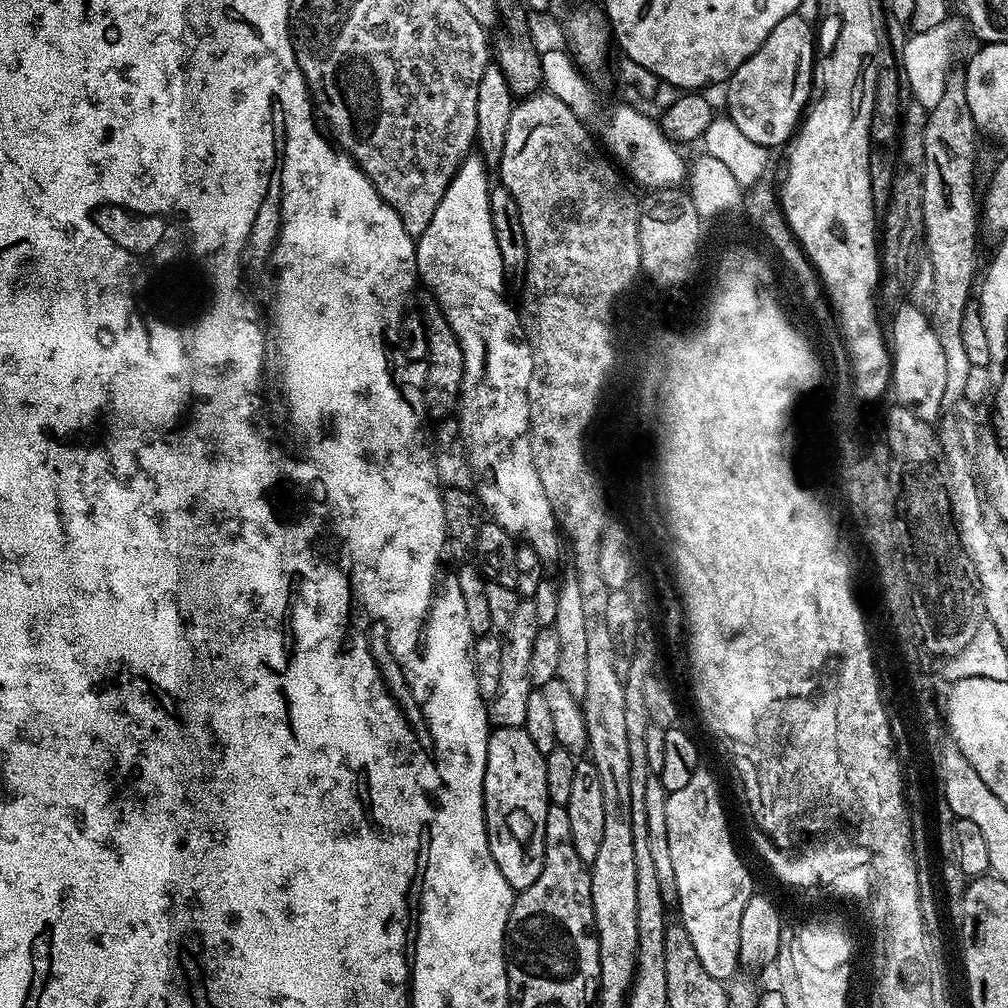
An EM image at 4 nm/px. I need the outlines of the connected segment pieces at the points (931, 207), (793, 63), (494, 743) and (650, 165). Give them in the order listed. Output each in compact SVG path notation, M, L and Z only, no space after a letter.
M953 70L952 73L948 75L948 81L946 82L946 90L942 90L942 98L938 101L938 106L934 106L933 108L928 109L928 121L926 122L926 166L924 167L924 235L922 237L922 244L925 244L928 247L928 254L926 254L926 260L932 264L934 270L934 292L936 292L937 298L937 308L934 313L934 327L936 333L938 334L938 342L942 342L942 355L946 357L946 394L944 395L945 401L952 402L952 400L963 401L965 399L966 394L966 381L968 381L969 373L973 370L972 363L970 362L970 358L966 354L965 349L965 340L962 338L962 318L966 314L966 310L973 303L972 300L972 282L977 281L978 272L976 276L976 228L978 232L978 200L976 204L976 136L978 137L978 129L976 123L974 122L974 118L970 114L970 102L966 102L966 82L964 81L963 71Z
M798 14L782 18L782 22L770 30L763 46L746 58L746 62L742 62L727 81L727 115L750 141L766 149L775 150L779 144L787 145L793 139L809 103L808 91L812 88L812 80L814 84L812 27Z
M497 728L488 737L488 753L484 767L484 824L488 827L488 845L490 854L502 870L502 878L514 890L523 890L534 886L538 874L542 874L544 865L544 827L546 814L550 807L546 790L545 753L530 742L530 734L519 728Z
M620 106L606 118L604 142L607 153L624 166L625 175L648 188L663 190L676 188L687 179L687 161L683 160L677 145L665 138L659 123L652 117L630 107Z

